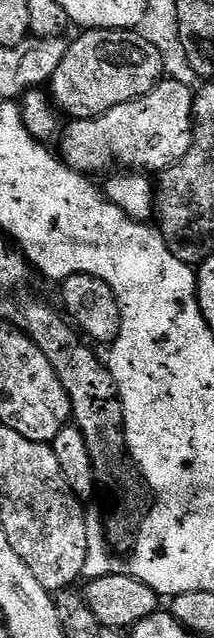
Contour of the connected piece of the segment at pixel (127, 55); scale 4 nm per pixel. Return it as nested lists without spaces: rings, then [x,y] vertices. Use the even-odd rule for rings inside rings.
[[[88,29],[78,34],[80,37],[68,44],[65,59],[61,59],[57,71],[53,71],[49,82],[49,96],[54,108],[60,114],[68,113],[68,118],[84,121],[90,117],[101,117],[121,103],[129,103],[138,97],[149,95],[165,77],[165,66],[160,51],[153,43],[143,39],[135,29]]]

